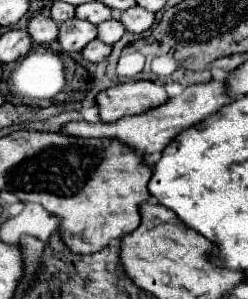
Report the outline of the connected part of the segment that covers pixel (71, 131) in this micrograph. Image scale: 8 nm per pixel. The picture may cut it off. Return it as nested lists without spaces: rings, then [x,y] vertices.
[[[209,80],[209,82],[199,82],[199,84],[185,88],[183,94],[179,94],[177,98],[169,98],[169,102],[165,106],[159,106],[157,110],[149,110],[149,114],[137,114],[137,118],[121,118],[121,122],[113,122],[113,124],[71,122],[63,128],[63,132],[69,136],[83,136],[83,138],[97,138],[97,136],[117,138],[117,140],[123,140],[127,146],[131,146],[139,152],[145,152],[145,154],[163,152],[169,146],[169,142],[173,142],[173,138],[177,134],[181,134],[189,126],[199,124],[201,120],[215,114],[217,110],[221,110],[229,102],[231,102],[231,98],[225,92],[225,82]]]

